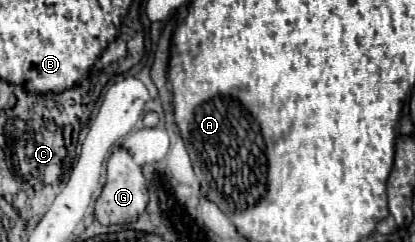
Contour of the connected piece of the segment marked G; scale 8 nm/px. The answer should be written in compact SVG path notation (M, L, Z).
M117 146L107 162L107 180L95 204L95 216L105 226L121 224L135 220L141 212L145 212L145 206L147 206L147 184L141 174L141 168L133 162L133 156L125 148Z

